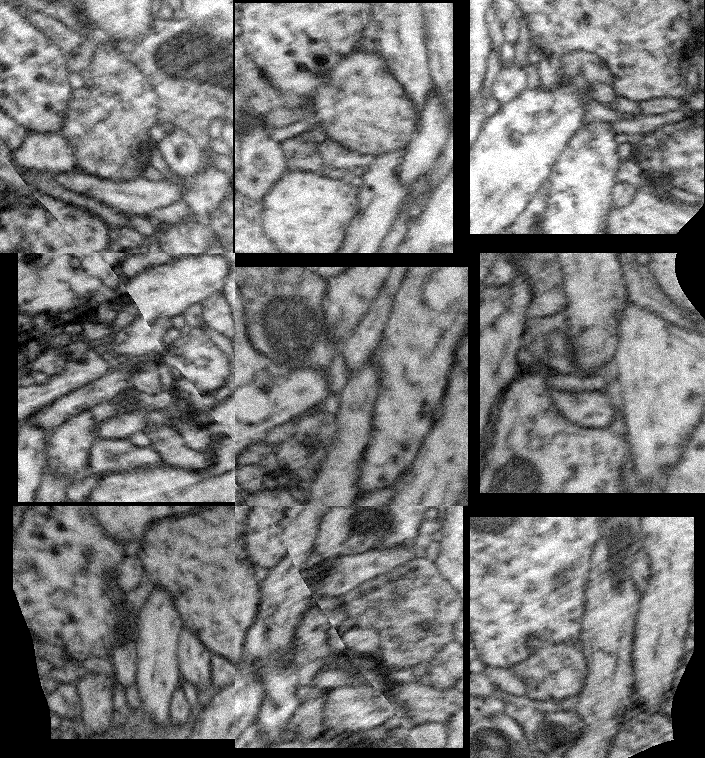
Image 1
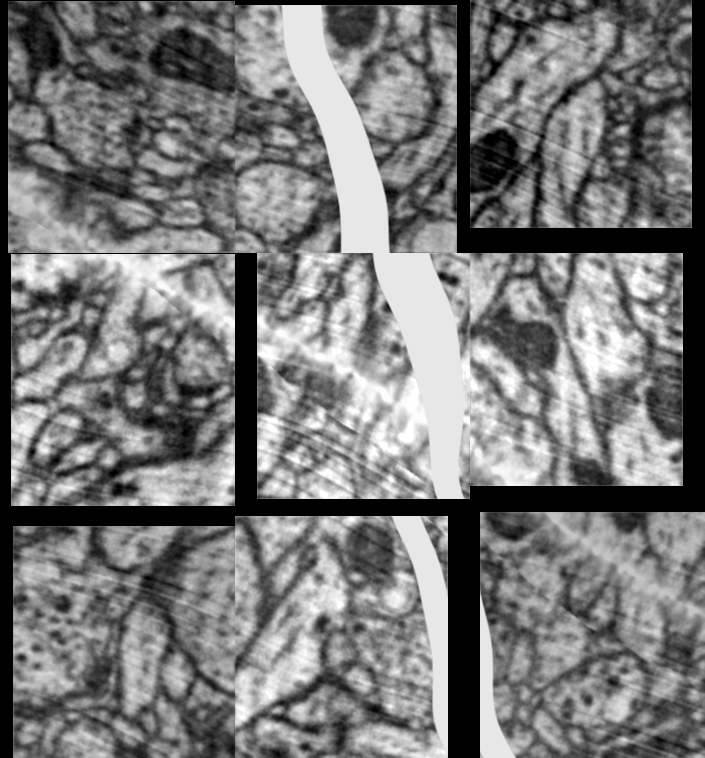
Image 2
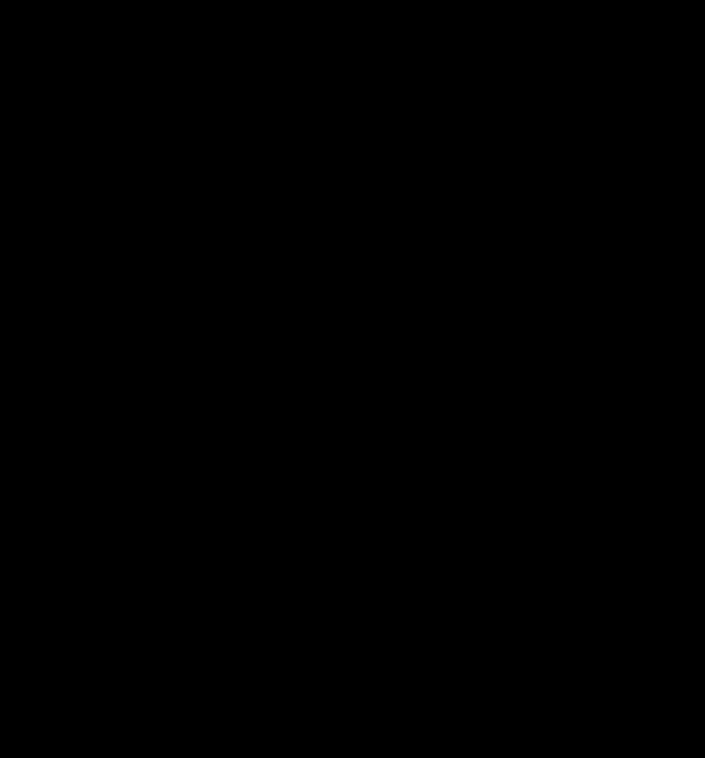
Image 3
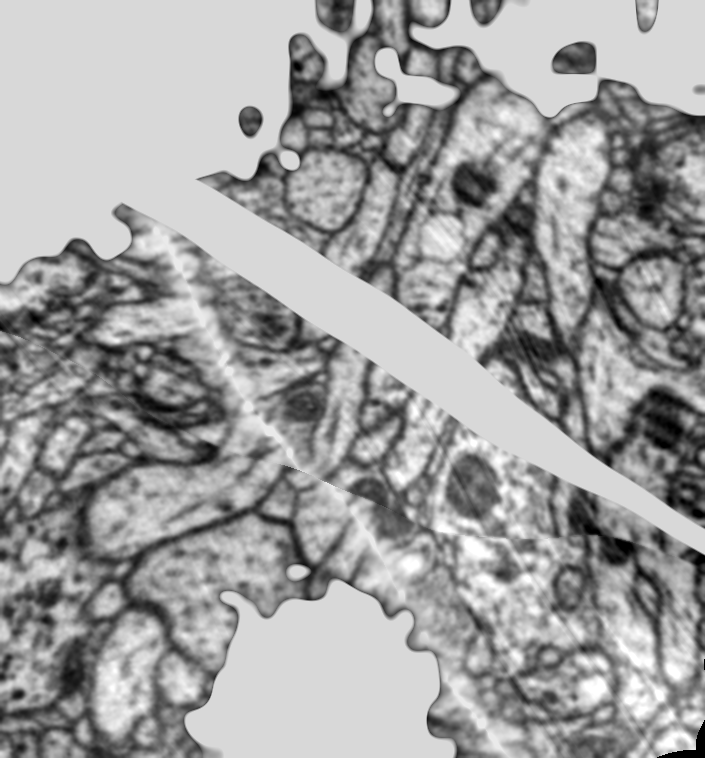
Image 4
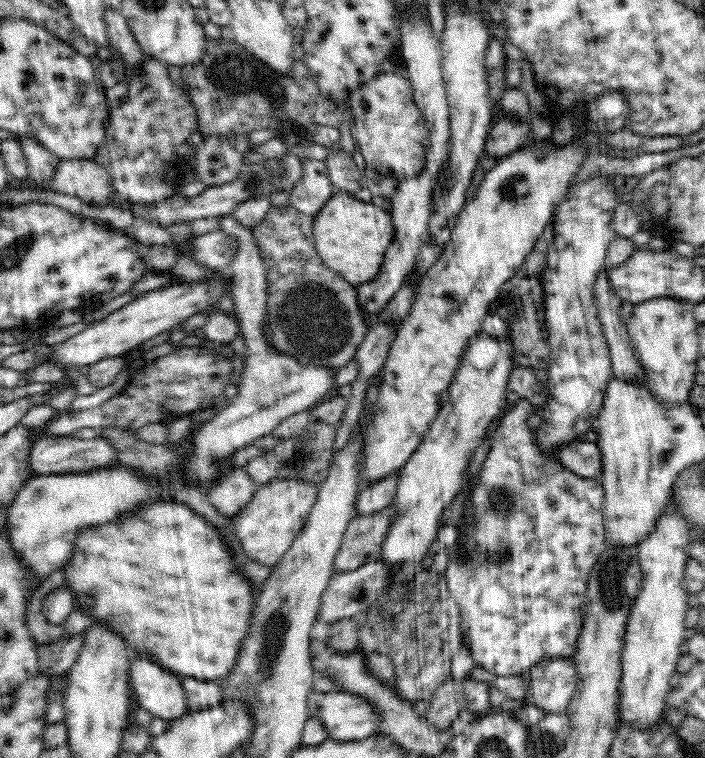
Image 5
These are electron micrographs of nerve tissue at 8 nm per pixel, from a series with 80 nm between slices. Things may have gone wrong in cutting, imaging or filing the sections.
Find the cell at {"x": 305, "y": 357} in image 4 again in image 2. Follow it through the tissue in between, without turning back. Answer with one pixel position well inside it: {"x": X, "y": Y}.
{"x": 142, "y": 501}

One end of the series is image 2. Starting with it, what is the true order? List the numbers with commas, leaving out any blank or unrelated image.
2, 4, 1, 5

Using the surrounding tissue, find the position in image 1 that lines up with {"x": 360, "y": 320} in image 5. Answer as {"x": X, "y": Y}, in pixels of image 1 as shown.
{"x": 340, "y": 325}

